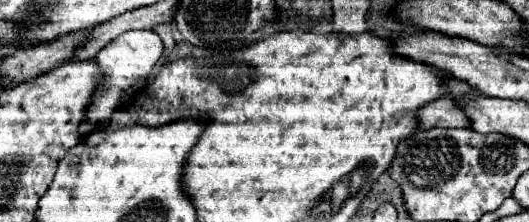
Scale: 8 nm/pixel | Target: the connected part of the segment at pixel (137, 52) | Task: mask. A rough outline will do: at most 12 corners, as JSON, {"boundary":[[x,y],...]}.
{"boundary":[[126,31],[96,55],[104,83],[86,123],[110,119],[120,93],[148,77],[164,43]]}

